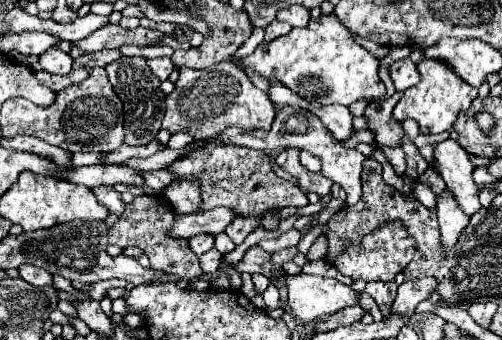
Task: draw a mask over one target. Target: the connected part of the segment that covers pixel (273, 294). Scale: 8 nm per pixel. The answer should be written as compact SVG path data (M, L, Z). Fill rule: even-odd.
M268 286L264 292L262 292L262 298L266 302L268 308L280 308L280 294L278 294L278 288L276 286Z

